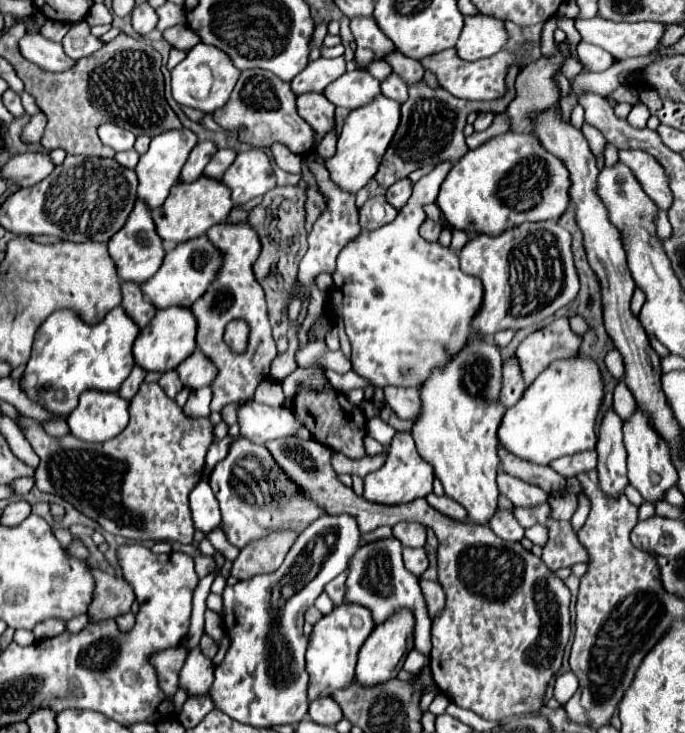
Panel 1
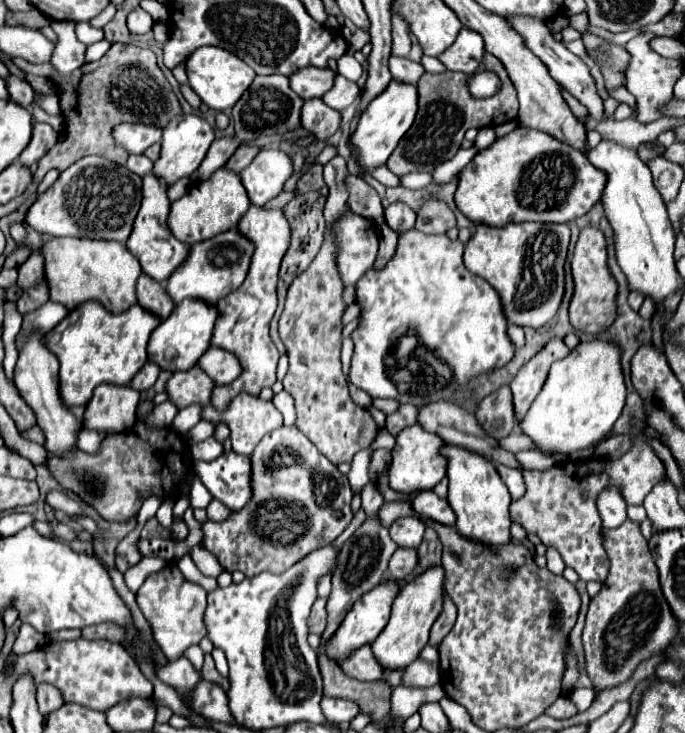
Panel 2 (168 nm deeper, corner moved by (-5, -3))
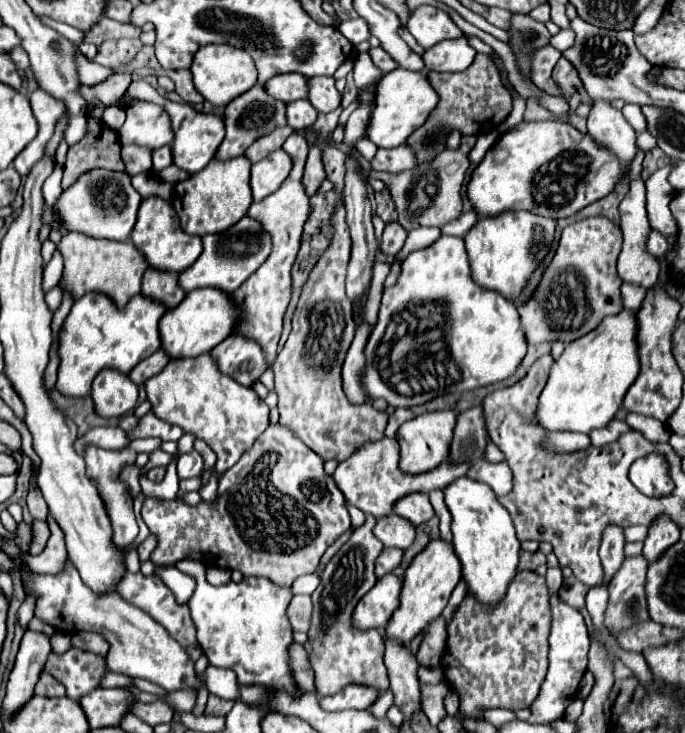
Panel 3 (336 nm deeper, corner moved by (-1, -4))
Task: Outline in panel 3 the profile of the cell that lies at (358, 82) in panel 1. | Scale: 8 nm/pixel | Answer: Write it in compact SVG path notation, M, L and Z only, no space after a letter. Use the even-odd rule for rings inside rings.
M311 77L309 101L319 113L331 113L341 105L341 93L335 87L333 77Z

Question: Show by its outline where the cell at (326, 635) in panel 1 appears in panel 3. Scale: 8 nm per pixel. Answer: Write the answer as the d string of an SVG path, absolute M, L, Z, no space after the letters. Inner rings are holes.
M393 573L381 577L377 585L361 597L353 611L355 629L379 629L385 627L393 611L399 605L399 591L403 581Z

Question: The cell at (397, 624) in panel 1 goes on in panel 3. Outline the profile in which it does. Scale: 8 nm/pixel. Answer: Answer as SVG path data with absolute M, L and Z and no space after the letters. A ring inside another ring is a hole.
M441 539L431 541L405 571L399 607L385 627L385 637L389 637L389 641L409 645L433 619L437 619L443 613L445 605L449 603L451 591L459 583L459 577L461 577L461 563L453 547Z

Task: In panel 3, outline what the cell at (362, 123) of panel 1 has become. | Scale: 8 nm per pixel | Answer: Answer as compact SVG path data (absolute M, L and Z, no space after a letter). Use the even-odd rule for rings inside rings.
M393 69L385 73L377 85L375 109L367 125L369 141L373 141L379 149L395 149L403 145L409 133L417 129L417 125L425 123L425 117L431 113L435 105L437 105L437 93L429 85L425 73L409 73L405 69Z

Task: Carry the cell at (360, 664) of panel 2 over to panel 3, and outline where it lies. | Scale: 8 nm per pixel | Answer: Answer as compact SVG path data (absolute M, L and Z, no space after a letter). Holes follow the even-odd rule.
M365 515L365 523L357 527L351 539L331 557L327 563L321 585L311 595L313 599L313 621L309 629L309 641L305 649L309 653L313 671L315 671L315 685L319 695L333 695L347 685L367 685L379 691L389 689L389 677L383 663L383 637L379 631L357 631L351 625L351 613L357 601L377 583L375 577L375 559L383 551L381 541L373 535L373 525L377 519L373 515Z

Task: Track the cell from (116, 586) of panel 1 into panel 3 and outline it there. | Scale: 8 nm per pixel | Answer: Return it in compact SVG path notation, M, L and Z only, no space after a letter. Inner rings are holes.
M77 631L71 637L71 643L79 649L97 653L97 655L105 655L109 649L109 643L105 641L105 637L101 637L99 633L91 633L91 631Z

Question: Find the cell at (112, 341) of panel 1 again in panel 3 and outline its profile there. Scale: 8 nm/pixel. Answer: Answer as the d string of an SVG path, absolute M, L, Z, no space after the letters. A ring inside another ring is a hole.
M85 293L79 297L59 329L59 371L55 389L65 397L83 399L91 393L91 383L99 371L117 369L127 375L137 363L159 349L157 323L163 313L165 305L145 301L141 295L135 295L125 309L117 309L115 303L101 293Z

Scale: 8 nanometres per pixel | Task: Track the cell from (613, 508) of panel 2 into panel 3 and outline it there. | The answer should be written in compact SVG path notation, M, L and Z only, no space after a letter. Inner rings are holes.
M607 525L601 537L601 549L599 549L599 557L605 569L605 581L603 585L609 583L609 579L617 573L617 569L623 563L623 547L625 547L625 537L623 537L623 529L619 525Z

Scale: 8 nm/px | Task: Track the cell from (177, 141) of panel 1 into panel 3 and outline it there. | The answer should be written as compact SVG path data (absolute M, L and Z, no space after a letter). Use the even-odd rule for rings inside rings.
M133 81L129 85L129 93L135 95L137 99L149 99L151 103L157 103L161 105L169 119L171 119L171 129L175 133L173 137L173 143L171 143L171 155L173 155L173 165L177 165L179 169L187 171L189 175L201 171L215 155L221 139L225 137L225 125L223 125L223 119L213 115L213 113L199 113L195 111L191 105L187 103L175 103L175 101L169 101L167 97L159 95L149 83L145 81Z

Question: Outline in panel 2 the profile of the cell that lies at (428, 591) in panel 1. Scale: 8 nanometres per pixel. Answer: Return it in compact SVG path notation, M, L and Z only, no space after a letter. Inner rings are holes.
M445 596L445 604L443 604L443 612L441 616L435 620L433 628L431 628L431 636L429 636L429 646L437 648L441 644L441 640L447 636L447 632L453 628L457 618L457 608L455 604L449 600L449 596Z

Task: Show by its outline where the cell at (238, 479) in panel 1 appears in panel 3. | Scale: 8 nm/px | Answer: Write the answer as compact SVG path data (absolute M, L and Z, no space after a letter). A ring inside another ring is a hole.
M197 451L191 453L183 453L179 455L177 461L177 473L179 479L193 479L193 477L201 477L203 475L203 457Z

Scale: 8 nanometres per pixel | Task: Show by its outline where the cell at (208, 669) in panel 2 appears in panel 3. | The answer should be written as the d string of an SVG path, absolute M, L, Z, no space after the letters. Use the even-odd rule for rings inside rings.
M209 695L209 701L207 701L207 711L205 715L227 715L233 707L233 701L227 701L227 699L221 699L217 695Z

